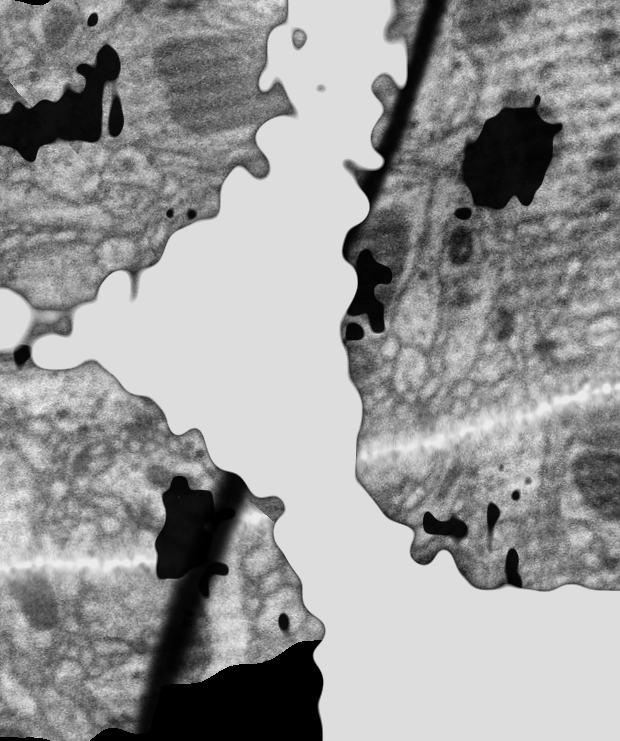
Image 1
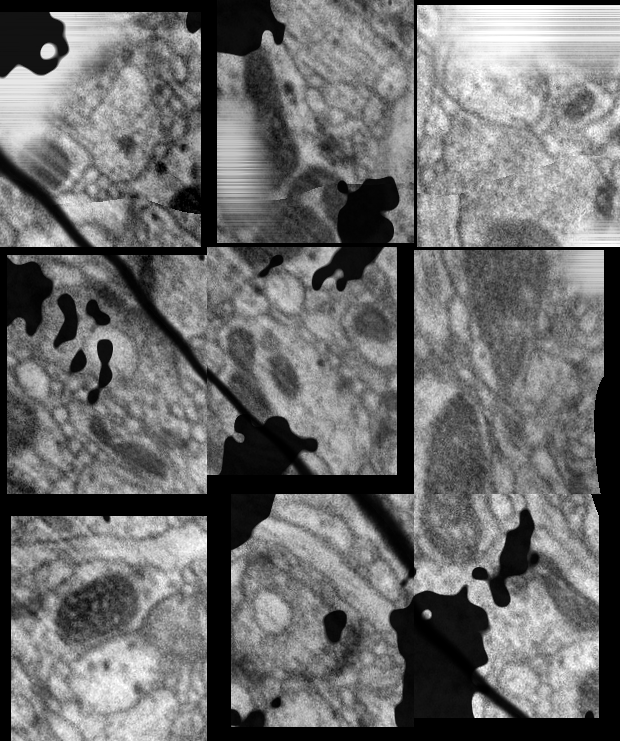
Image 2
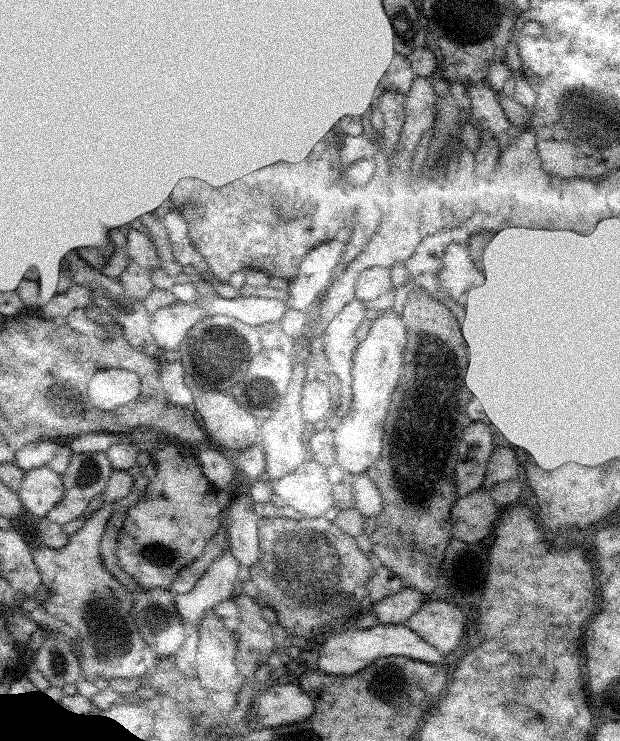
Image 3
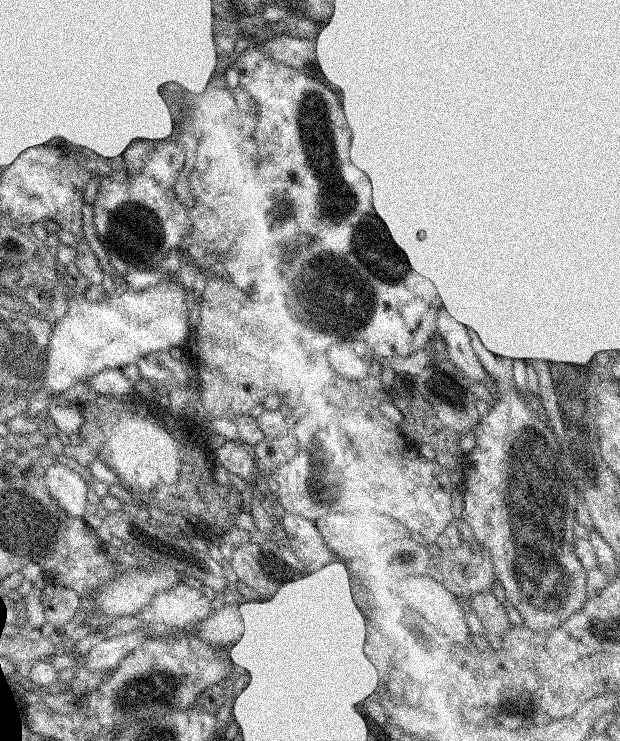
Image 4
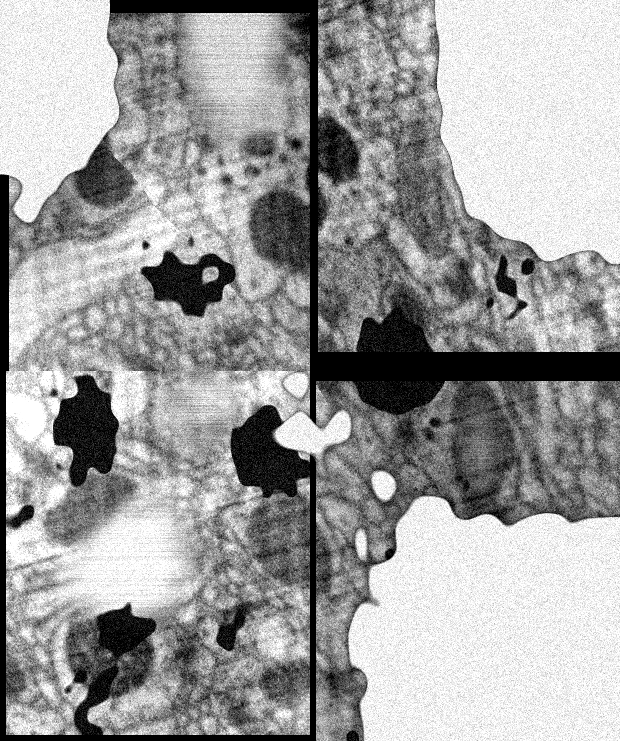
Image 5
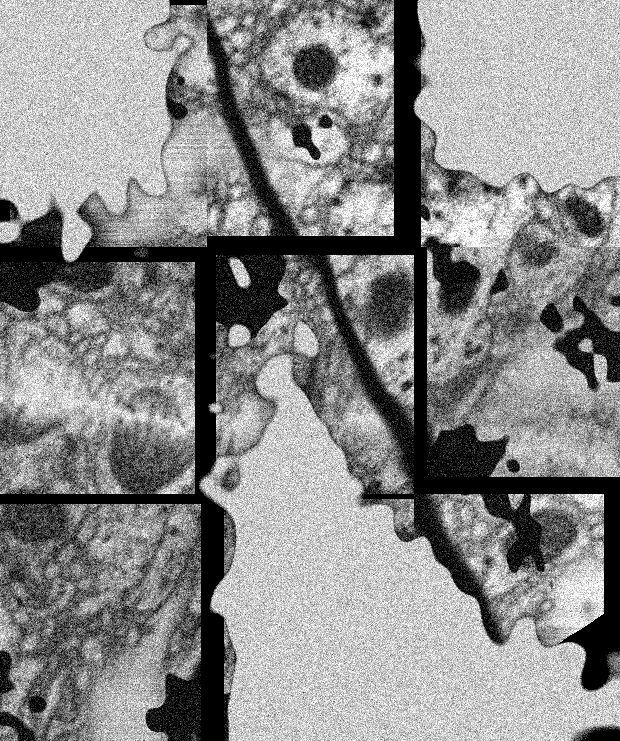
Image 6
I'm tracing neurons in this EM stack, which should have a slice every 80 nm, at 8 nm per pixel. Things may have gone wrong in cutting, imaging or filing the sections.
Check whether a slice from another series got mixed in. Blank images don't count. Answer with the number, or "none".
3

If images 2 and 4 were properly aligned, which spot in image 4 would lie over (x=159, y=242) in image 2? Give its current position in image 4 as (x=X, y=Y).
(x=222, y=310)

